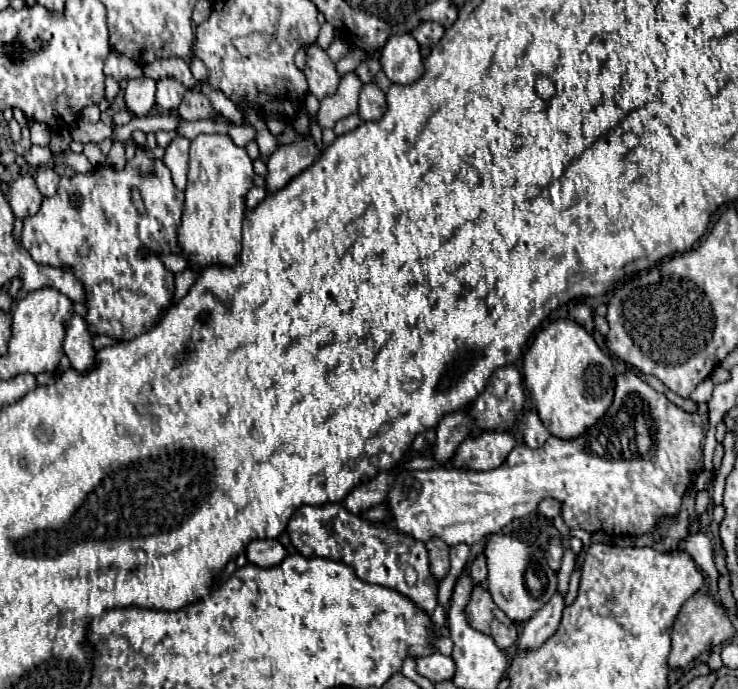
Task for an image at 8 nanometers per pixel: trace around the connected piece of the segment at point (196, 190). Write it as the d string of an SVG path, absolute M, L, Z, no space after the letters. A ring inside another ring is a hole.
M200 134L190 144L190 172L186 204L178 242L194 268L224 264L234 266L242 246L242 220L246 212L246 194L252 188L254 168L244 148L236 146L228 134Z

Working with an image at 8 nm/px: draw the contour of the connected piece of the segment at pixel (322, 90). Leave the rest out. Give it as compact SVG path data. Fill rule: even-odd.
M318 44L306 46L306 56L308 58L306 58L304 74L308 80L308 92L314 94L318 100L334 94L340 82L334 62L328 58L328 54Z

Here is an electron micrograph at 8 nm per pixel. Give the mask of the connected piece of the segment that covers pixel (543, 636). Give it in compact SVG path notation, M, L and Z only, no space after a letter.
M556 592L548 604L544 604L524 626L522 636L518 640L518 648L528 650L528 648L538 648L542 646L556 630L562 618L564 610L564 598L560 592Z

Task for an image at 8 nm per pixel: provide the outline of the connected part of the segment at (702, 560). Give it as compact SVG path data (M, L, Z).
M698 532L694 536L688 536L682 546L686 548L686 552L694 558L694 562L700 566L700 570L706 574L706 582L710 588L710 594L714 596L718 592L718 570L714 566L714 558L712 558L712 546L706 534Z

